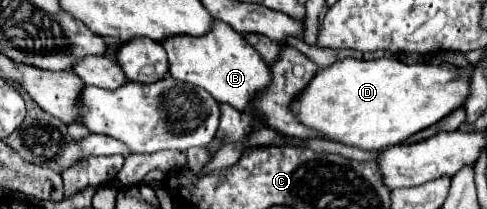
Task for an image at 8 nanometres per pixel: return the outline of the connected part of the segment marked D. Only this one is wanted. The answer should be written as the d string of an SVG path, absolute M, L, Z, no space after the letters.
M348 57L336 61L326 69L318 69L310 85L292 103L292 111L306 127L316 129L330 141L338 141L360 149L384 149L390 145L398 145L406 141L410 135L438 123L446 115L462 107L466 103L466 97L470 97L470 75L462 71L450 71L448 67L426 63L406 65L398 59L386 57L374 61L358 61Z

